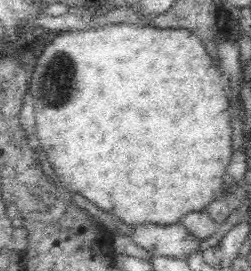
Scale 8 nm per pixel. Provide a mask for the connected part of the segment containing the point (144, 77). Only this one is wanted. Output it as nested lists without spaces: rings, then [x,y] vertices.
[[[122,22],[115,25],[107,25],[104,27],[97,27],[80,32],[79,30],[60,32],[52,42],[46,44],[46,48],[40,56],[38,56],[37,64],[29,80],[29,93],[33,96],[33,115],[35,116],[35,134],[39,140],[39,146],[46,152],[48,162],[54,170],[56,181],[62,183],[64,188],[70,192],[77,192],[86,197],[90,202],[93,202],[98,206],[100,210],[110,212],[118,220],[126,224],[141,225],[142,223],[154,223],[156,225],[173,225],[179,222],[179,220],[190,211],[200,212],[216,198],[216,195],[223,189],[224,172],[226,172],[226,166],[230,162],[232,156],[232,127],[230,122],[232,120],[231,106],[229,98],[227,97],[226,89],[223,87],[225,83],[224,76],[220,73],[217,63],[213,60],[208,52],[206,52],[204,44],[202,44],[200,38],[193,34],[190,30],[185,28],[158,28],[152,27],[150,24],[137,24]]]

